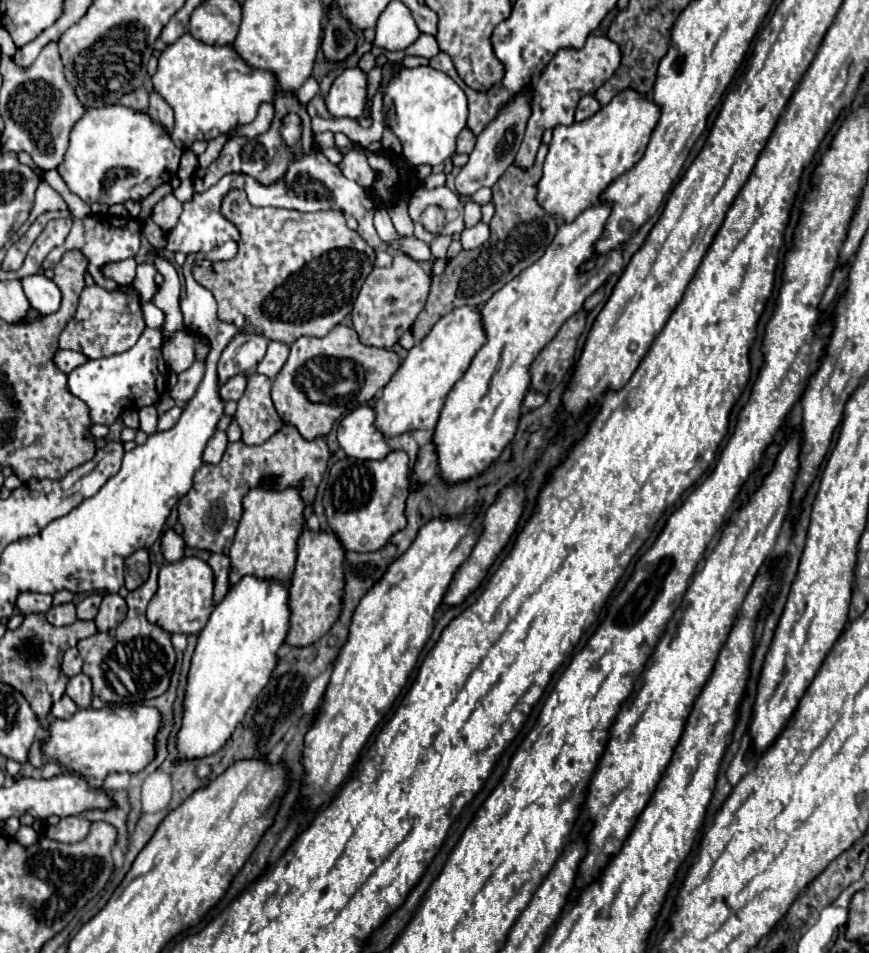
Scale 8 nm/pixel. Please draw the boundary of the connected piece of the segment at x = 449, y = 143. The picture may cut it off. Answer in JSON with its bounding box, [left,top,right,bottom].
[383,66,467,166]

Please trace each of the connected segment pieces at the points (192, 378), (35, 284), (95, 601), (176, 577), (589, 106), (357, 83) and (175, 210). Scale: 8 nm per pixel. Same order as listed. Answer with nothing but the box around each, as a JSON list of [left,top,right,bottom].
[[169,362,205,404],[21,274,61,316],[77,594,103,620],[147,558,213,634],[575,96,599,122],[325,68,367,118],[151,194,181,232]]

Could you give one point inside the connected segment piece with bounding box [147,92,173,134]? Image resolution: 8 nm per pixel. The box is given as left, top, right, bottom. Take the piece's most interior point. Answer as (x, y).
(158, 110)

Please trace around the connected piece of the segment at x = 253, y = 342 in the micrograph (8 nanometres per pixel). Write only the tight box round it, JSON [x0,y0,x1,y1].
[217,332,267,384]

